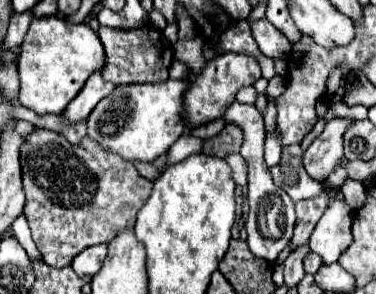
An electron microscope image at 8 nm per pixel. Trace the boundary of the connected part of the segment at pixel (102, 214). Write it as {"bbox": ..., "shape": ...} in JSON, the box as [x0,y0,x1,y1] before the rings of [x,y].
{"bbox":[20,129,152,269],"shape":[[[34,129],[26,137],[20,155],[22,183],[26,193],[24,217],[32,231],[32,239],[44,257],[44,263],[56,269],[68,267],[72,259],[86,247],[108,243],[116,237],[118,231],[132,227],[136,223],[136,213],[150,197],[152,181],[140,177],[132,163],[126,163],[124,159],[110,155],[110,151],[102,151],[102,147],[98,147],[98,143],[94,143],[90,137],[84,137],[78,145],[70,145],[66,137],[62,137],[60,133],[48,129]]]}

